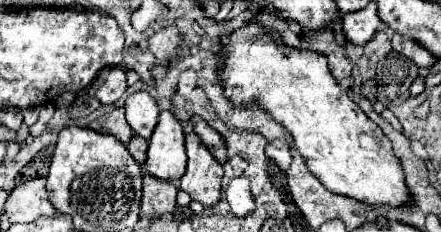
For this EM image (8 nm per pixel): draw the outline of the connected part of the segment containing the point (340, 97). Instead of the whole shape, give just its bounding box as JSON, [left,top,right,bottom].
[221,23,411,207]

